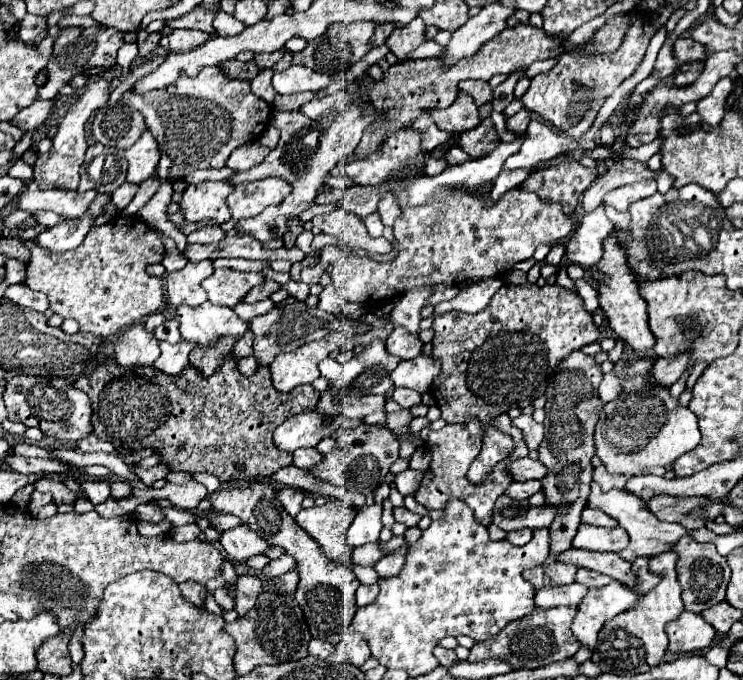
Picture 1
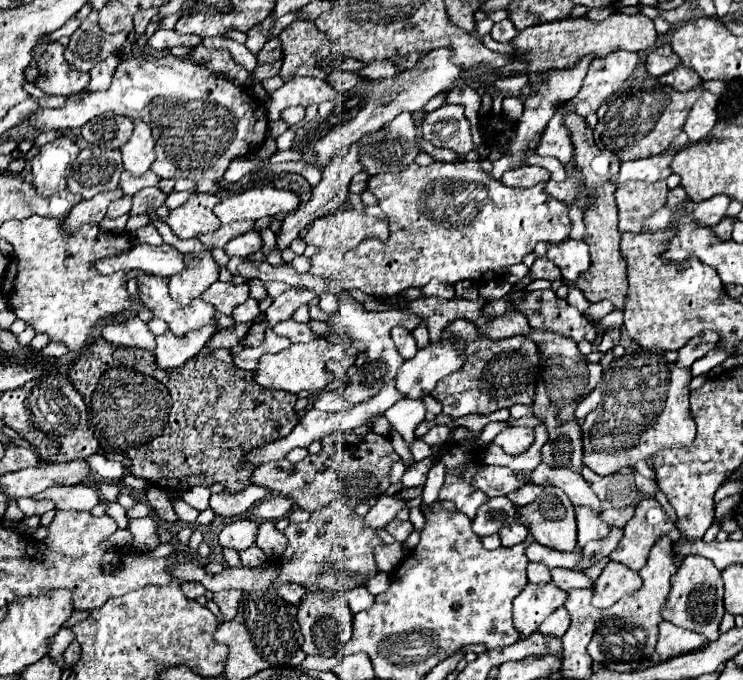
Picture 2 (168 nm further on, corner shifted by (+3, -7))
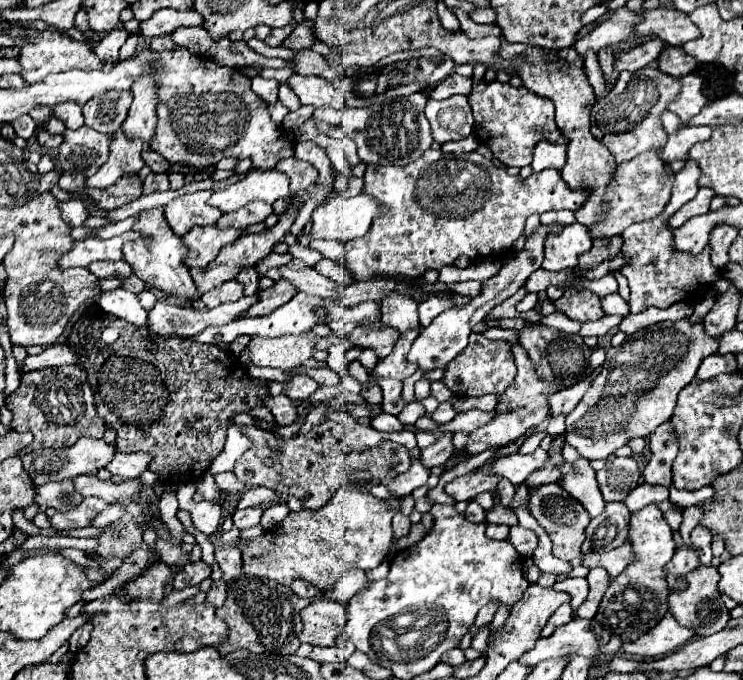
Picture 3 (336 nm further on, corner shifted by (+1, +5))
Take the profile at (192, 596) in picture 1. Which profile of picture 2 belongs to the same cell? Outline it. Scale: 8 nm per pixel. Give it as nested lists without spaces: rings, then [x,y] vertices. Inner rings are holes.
[[[183,582],[181,588],[183,588],[183,594],[185,594],[187,598],[197,598],[197,596],[201,596],[201,594],[207,592],[207,590],[203,588],[203,584],[199,584],[199,582]]]

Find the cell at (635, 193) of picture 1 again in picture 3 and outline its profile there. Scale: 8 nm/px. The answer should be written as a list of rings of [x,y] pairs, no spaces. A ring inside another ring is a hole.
[[[643,152],[635,156],[629,162],[621,162],[613,174],[613,182],[609,184],[609,190],[605,194],[607,202],[607,218],[591,228],[591,236],[615,236],[621,234],[627,226],[635,222],[653,220],[659,216],[659,212],[665,208],[671,196],[671,188],[675,182],[675,172],[669,168],[669,164],[661,164],[657,160],[655,152]]]

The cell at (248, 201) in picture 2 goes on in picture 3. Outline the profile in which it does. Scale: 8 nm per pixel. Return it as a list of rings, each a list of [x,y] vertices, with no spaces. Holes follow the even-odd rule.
[[[253,170],[241,182],[215,192],[209,198],[211,206],[217,206],[221,212],[233,212],[245,204],[263,200],[273,204],[277,198],[289,196],[289,178],[275,170]]]

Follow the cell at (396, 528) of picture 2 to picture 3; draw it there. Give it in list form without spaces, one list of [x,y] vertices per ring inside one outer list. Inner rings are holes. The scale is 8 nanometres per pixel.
[[[397,512],[397,514],[393,516],[393,534],[395,534],[397,538],[401,538],[401,536],[409,534],[409,528],[411,528],[411,520],[409,520],[405,514]]]

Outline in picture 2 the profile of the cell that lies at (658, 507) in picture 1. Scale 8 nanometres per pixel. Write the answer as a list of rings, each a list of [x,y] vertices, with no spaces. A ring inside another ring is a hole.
[[[643,498],[637,504],[635,516],[627,522],[623,530],[625,536],[619,546],[609,554],[609,560],[619,562],[635,572],[643,568],[651,546],[661,534],[667,534],[673,542],[679,540],[679,530],[655,498]]]

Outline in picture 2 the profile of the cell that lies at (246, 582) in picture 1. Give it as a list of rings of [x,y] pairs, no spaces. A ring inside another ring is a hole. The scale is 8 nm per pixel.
[[[223,590],[223,592],[213,594],[213,602],[219,606],[223,620],[231,620],[231,616],[237,614],[241,594],[243,594],[241,590]]]

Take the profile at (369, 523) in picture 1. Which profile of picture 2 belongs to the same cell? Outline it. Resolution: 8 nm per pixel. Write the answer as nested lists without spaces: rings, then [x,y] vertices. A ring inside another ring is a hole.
[[[381,494],[377,504],[365,516],[365,524],[371,528],[385,528],[385,524],[391,522],[397,516],[397,512],[403,508],[407,508],[407,498]]]

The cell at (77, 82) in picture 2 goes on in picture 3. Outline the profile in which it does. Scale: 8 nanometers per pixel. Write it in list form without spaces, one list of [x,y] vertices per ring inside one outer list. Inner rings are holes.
[[[11,28],[9,30],[11,36],[33,36],[35,38],[35,44],[27,44],[21,48],[21,54],[19,54],[19,62],[23,66],[23,72],[21,76],[33,84],[33,82],[39,82],[43,80],[45,76],[49,74],[57,74],[57,72],[67,72],[67,70],[73,70],[73,68],[79,68],[79,70],[105,70],[105,68],[113,68],[113,62],[103,62],[97,58],[97,54],[83,42],[77,42],[73,38],[67,38],[63,32],[59,30],[19,30],[19,28]]]

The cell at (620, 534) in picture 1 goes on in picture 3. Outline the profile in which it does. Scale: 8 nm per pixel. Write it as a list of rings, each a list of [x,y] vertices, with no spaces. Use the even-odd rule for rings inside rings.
[[[579,458],[573,464],[577,464],[577,476],[565,476],[565,480],[561,480],[561,486],[583,504],[591,518],[597,518],[605,510],[605,500],[597,486],[595,470],[589,466],[589,460],[585,458]]]

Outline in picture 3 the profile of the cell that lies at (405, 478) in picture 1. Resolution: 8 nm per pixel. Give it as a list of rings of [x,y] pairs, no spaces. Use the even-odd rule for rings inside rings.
[[[445,434],[445,436],[439,438],[433,446],[427,446],[427,448],[421,452],[421,464],[423,464],[425,468],[443,466],[451,454],[453,454],[451,434]]]

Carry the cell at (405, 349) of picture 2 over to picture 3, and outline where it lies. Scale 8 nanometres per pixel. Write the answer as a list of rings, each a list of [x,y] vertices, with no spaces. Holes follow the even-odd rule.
[[[393,294],[381,300],[381,322],[383,326],[391,326],[401,334],[419,328],[417,318],[417,302],[409,294]]]

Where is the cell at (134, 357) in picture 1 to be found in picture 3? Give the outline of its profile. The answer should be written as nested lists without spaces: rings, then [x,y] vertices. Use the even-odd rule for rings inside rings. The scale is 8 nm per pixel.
[[[125,288],[103,292],[99,298],[99,306],[103,308],[103,312],[117,316],[129,324],[147,326],[147,310],[141,306],[139,298]]]

